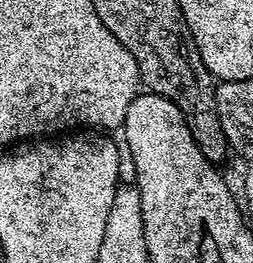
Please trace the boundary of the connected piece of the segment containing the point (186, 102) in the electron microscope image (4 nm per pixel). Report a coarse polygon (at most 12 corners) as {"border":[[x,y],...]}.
{"border":[[187,29],[136,57],[141,83],[175,102],[202,156],[230,147],[217,83]]}

